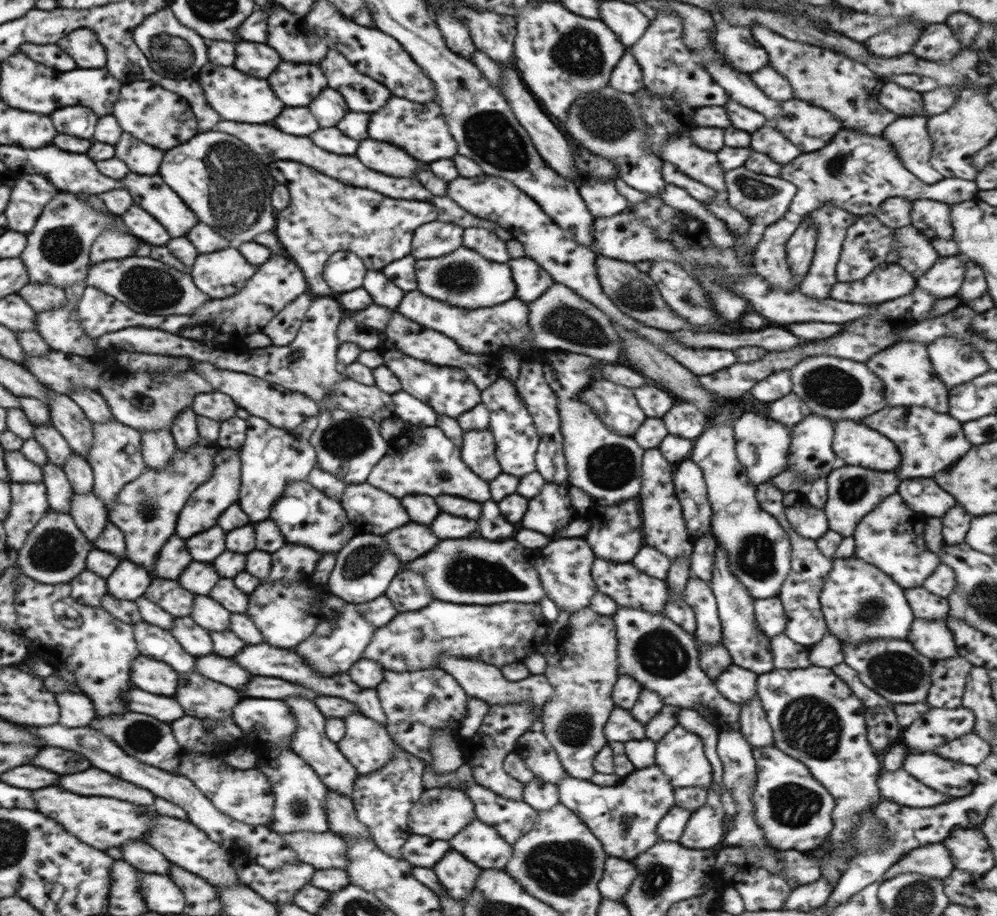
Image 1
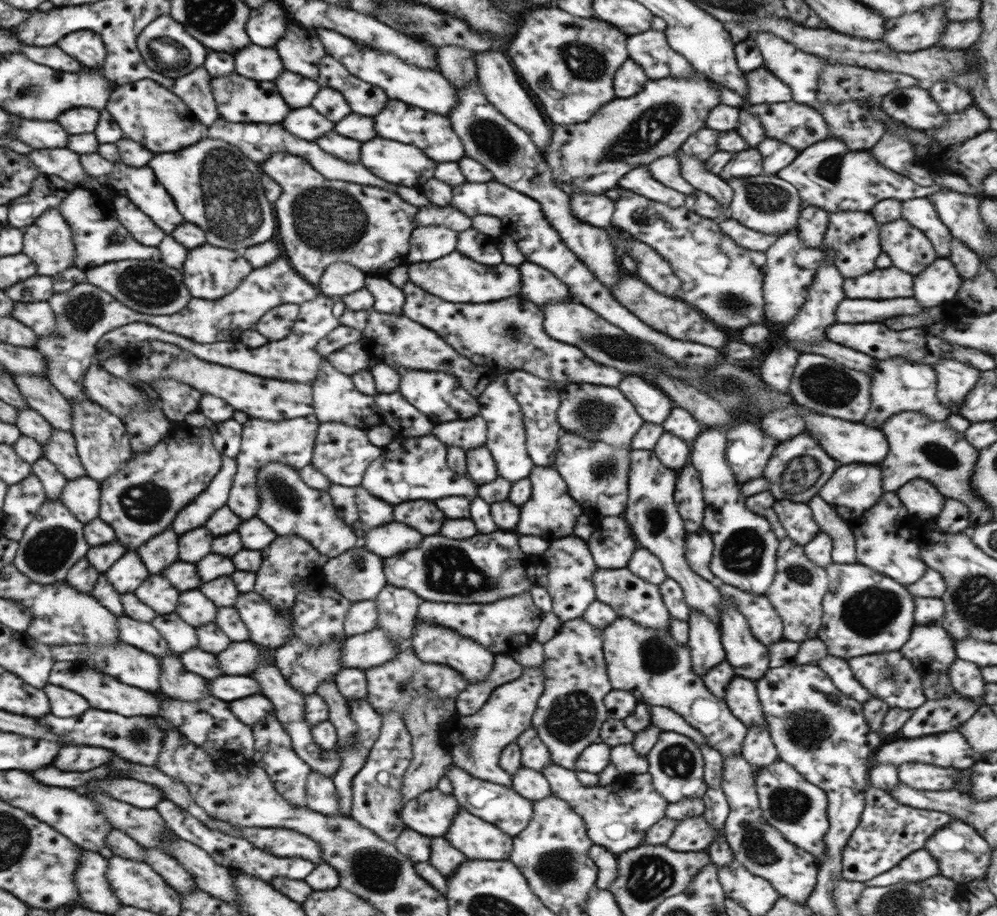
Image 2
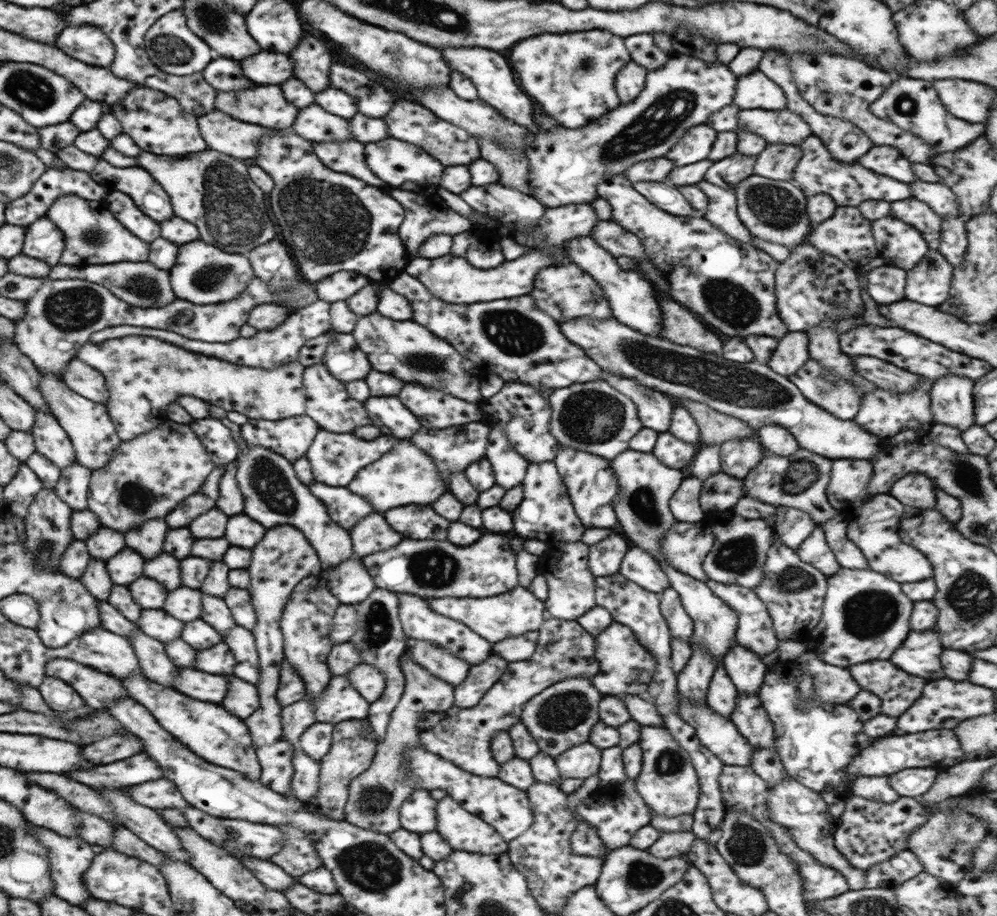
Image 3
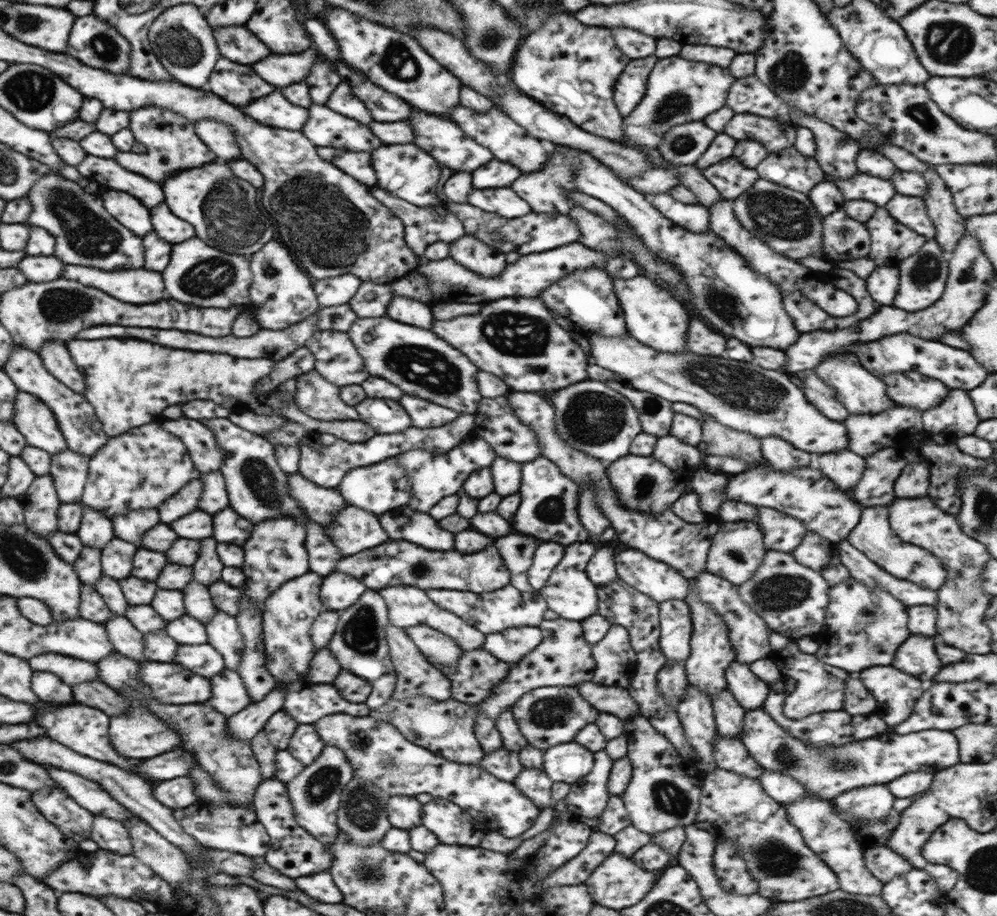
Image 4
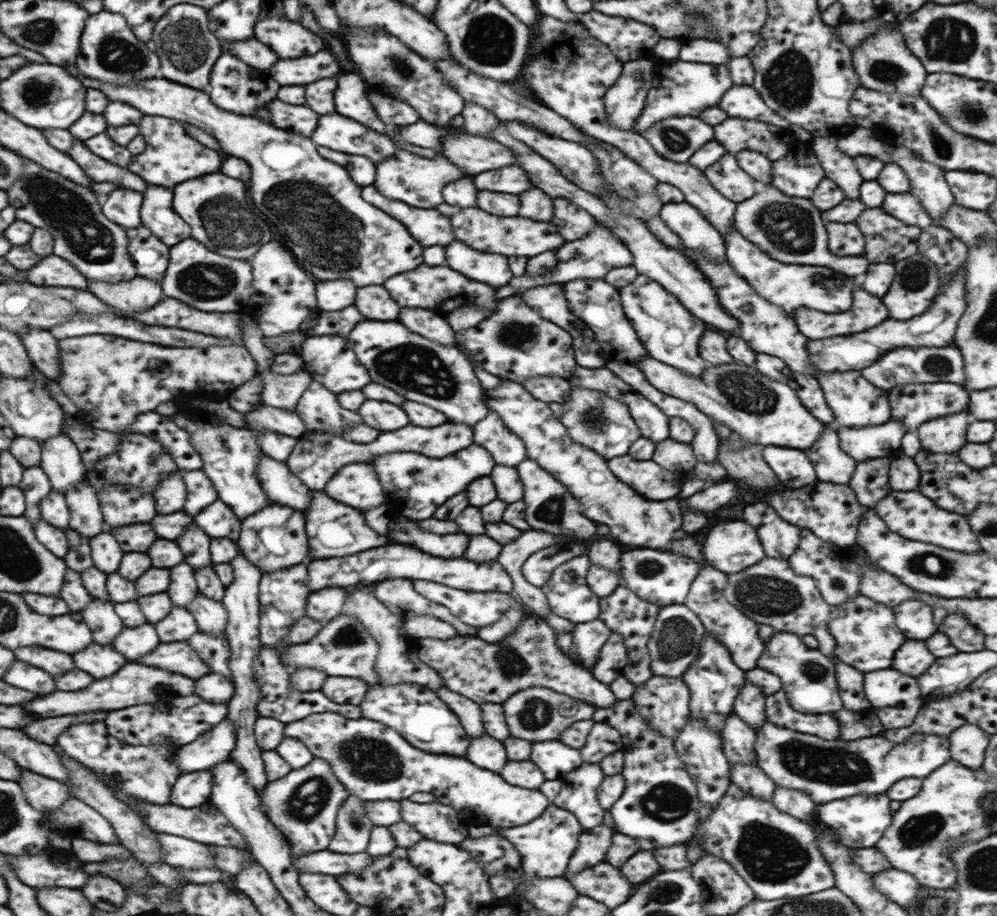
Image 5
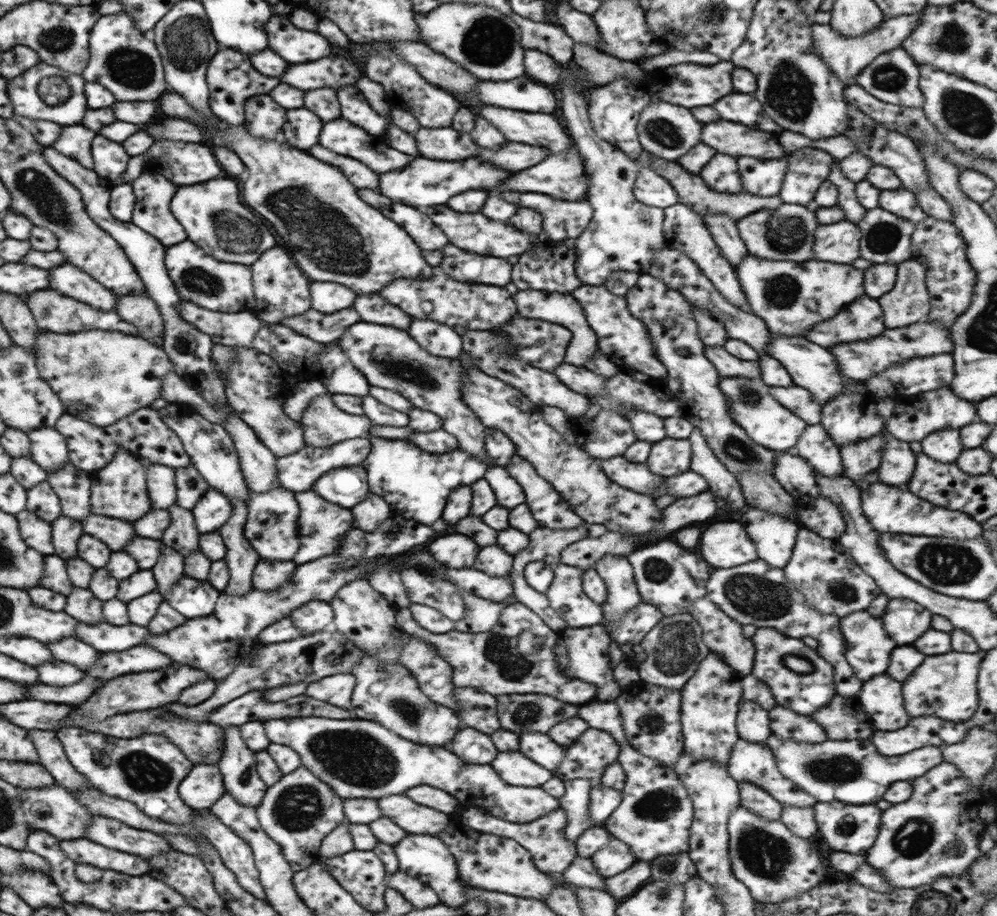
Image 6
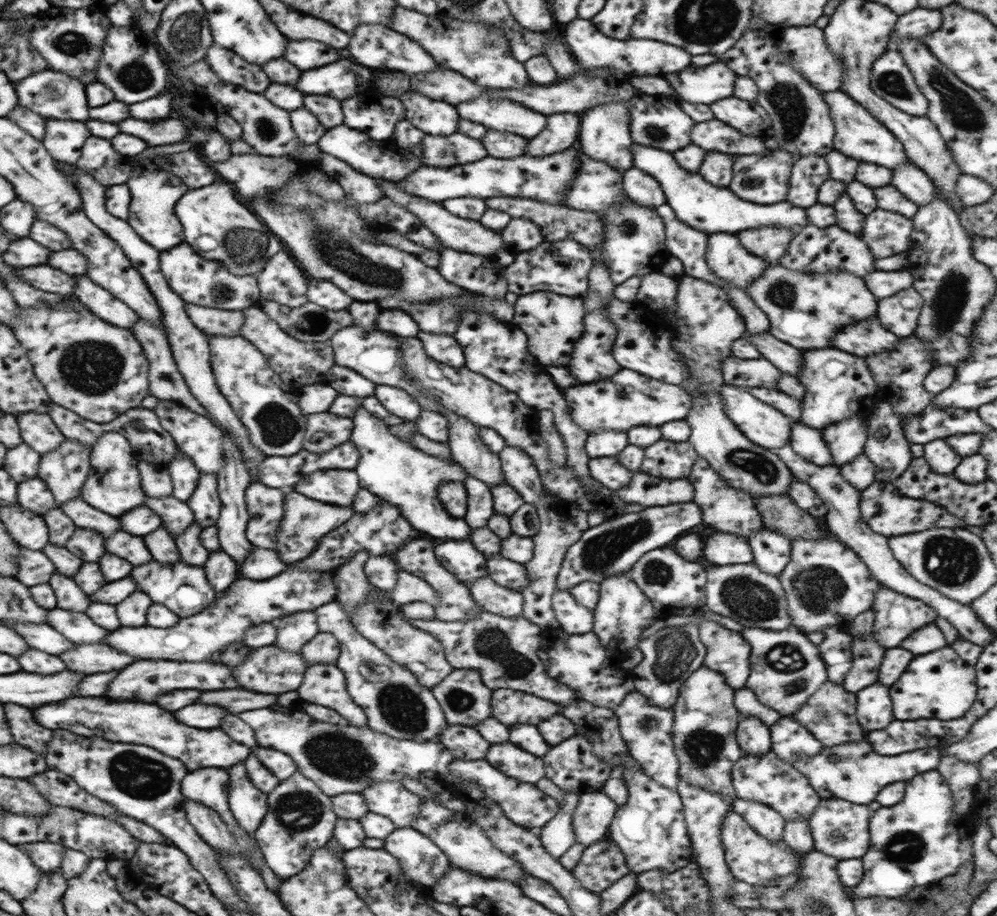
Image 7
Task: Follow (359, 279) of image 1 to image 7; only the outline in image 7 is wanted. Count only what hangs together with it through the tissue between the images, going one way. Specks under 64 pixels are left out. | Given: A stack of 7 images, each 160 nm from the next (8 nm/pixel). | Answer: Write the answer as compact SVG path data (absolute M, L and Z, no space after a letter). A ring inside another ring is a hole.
M314 277L309 279L306 296L308 301L326 310L346 310L353 300L332 282Z

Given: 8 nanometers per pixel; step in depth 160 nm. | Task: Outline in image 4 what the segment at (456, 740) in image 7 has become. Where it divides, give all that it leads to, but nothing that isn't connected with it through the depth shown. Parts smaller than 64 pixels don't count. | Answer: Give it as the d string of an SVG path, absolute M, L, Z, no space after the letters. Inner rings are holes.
M504 746L491 753L485 752L481 759L480 767L484 767L489 774L506 782L514 782L514 779L524 770L519 753L508 750Z

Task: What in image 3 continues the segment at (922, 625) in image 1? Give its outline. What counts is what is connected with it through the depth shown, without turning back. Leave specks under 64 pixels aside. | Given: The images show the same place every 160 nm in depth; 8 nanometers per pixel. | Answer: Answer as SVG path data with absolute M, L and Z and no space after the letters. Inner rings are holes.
M911 631L889 661L908 674L933 681L945 677L941 661L943 650L936 632Z

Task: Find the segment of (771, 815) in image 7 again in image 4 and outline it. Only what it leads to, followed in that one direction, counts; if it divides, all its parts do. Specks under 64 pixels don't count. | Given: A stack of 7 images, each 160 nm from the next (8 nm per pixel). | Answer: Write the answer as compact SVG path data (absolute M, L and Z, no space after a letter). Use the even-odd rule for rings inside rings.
M718 733L714 741L713 755L717 768L721 770L754 779L759 779L762 775L762 768L750 756L748 749L738 737L724 738Z

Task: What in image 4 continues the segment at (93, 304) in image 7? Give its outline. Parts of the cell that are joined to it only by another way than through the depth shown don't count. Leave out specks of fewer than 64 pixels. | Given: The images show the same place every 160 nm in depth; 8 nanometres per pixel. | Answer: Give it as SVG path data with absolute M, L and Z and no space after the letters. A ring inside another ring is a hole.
M26 255L16 267L28 281L51 282L62 277L65 265L56 255L45 257Z

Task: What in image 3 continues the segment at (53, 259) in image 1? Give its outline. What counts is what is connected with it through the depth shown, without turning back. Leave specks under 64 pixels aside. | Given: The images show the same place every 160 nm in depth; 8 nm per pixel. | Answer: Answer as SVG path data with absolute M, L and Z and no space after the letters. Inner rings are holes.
M45 216L27 226L23 253L30 258L44 261L51 267L60 265L60 255L64 248L62 231Z

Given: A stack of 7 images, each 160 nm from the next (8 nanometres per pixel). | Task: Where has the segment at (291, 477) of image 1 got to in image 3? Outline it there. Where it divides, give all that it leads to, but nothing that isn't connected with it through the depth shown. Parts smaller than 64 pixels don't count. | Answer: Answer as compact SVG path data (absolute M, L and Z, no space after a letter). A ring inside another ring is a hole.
M304 414L277 421L249 419L241 426L241 435L249 447L272 449L293 463L305 456L320 429L313 418ZM237 460L225 465L225 471L221 474L218 484L220 496L216 500L215 508L223 511L228 517L244 513L244 495L236 481L236 467Z

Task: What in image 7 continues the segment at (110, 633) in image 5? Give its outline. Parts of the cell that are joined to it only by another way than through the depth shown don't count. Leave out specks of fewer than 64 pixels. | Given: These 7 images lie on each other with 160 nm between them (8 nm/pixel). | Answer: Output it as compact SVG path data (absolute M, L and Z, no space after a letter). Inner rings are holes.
M56 571L52 573L49 585L57 596L57 606L61 609L85 612L92 604L87 595L75 582L73 578L62 576Z

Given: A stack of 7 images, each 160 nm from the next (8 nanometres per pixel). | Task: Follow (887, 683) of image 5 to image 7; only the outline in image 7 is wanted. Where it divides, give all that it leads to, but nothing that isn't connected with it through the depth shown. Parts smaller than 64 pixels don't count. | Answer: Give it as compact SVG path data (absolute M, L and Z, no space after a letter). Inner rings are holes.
M877 681L860 689L857 693L856 714L864 730L886 728L892 720L892 702L889 687Z

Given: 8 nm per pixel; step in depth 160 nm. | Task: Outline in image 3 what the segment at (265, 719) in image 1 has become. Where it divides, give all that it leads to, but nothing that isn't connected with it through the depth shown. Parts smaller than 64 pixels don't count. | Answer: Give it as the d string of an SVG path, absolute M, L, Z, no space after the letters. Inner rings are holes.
M227 675L228 690L221 705L230 714L247 719L260 706L259 694L255 684L237 676Z

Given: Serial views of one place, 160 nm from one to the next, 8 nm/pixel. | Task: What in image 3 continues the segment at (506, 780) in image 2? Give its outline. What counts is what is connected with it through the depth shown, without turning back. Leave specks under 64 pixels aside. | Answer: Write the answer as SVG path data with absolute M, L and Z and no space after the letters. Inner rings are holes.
M552 617L542 624L538 632L534 654L528 660L508 663L499 681L488 689L476 706L460 709L454 704L444 712L426 713L417 720L419 743L428 752L476 776L497 777L500 764L492 756L491 738L497 732L507 732L510 725L520 723L524 704L540 691L571 676L592 678L599 671L599 662L595 657L595 638L586 633L578 622Z

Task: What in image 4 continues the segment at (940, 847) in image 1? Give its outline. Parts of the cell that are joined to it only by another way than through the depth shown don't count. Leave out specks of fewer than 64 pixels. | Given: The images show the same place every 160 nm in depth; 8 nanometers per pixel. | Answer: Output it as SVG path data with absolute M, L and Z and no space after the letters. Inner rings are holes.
M887 846L864 849L863 859L867 869L883 884L913 868L903 856Z

